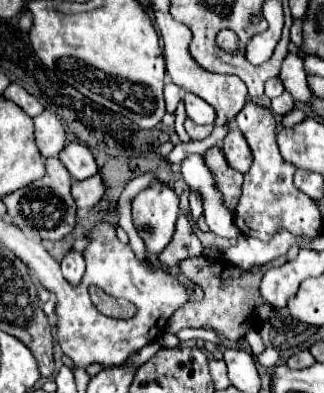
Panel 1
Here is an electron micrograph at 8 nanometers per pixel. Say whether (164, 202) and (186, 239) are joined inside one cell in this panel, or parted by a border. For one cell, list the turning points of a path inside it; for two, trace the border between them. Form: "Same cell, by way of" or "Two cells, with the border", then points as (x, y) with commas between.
Two cells, with the border (156, 258), (171, 242), (175, 232), (176, 220), (180, 212)

